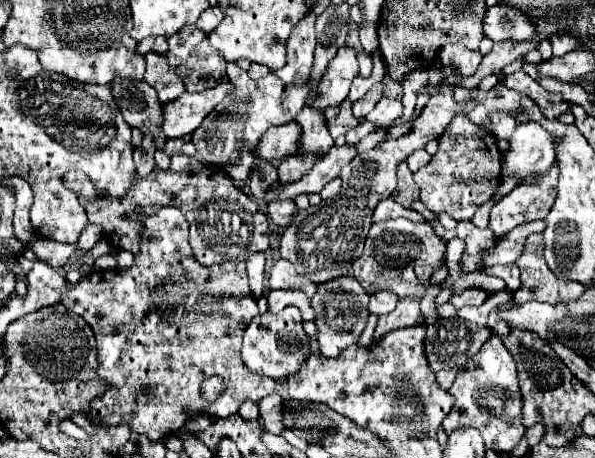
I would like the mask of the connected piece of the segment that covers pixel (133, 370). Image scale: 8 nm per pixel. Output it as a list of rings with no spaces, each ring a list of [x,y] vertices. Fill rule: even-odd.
[[[162,208],[144,220],[140,252],[136,254],[136,262],[130,268],[106,272],[92,270],[76,284],[66,282],[66,292],[62,294],[60,302],[90,324],[98,346],[98,376],[102,376],[112,386],[108,394],[92,404],[92,412],[96,412],[96,416],[100,414],[100,418],[110,424],[118,424],[122,418],[128,418],[130,428],[138,434],[146,434],[152,442],[176,434],[188,422],[188,418],[198,412],[212,410],[214,415],[225,414],[217,416],[228,417],[239,410],[242,402],[257,402],[275,392],[276,383],[272,378],[251,374],[244,368],[240,358],[240,340],[244,336],[242,322],[250,322],[260,314],[256,298],[248,286],[246,264],[224,262],[216,266],[202,266],[194,258],[188,242],[188,222],[178,212],[178,208]],[[208,376],[222,376],[225,380],[221,403],[208,404],[202,398],[200,388]],[[144,384],[152,386],[152,394],[142,396],[142,392],[138,392],[138,388]]]

